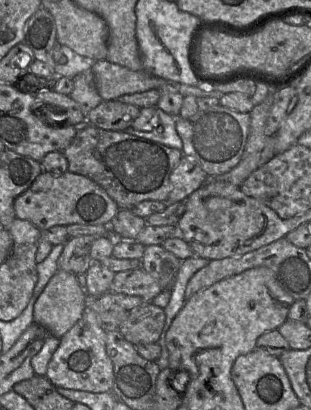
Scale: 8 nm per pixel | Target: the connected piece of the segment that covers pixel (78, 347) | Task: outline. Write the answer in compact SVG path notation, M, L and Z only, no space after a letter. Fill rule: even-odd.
M123 293L87 295L82 318L59 339L59 346L49 362L45 377L55 387L92 393L111 392L114 383L114 367L106 351L106 332L98 324L98 315L113 309L131 311L146 303L148 302L141 297Z

